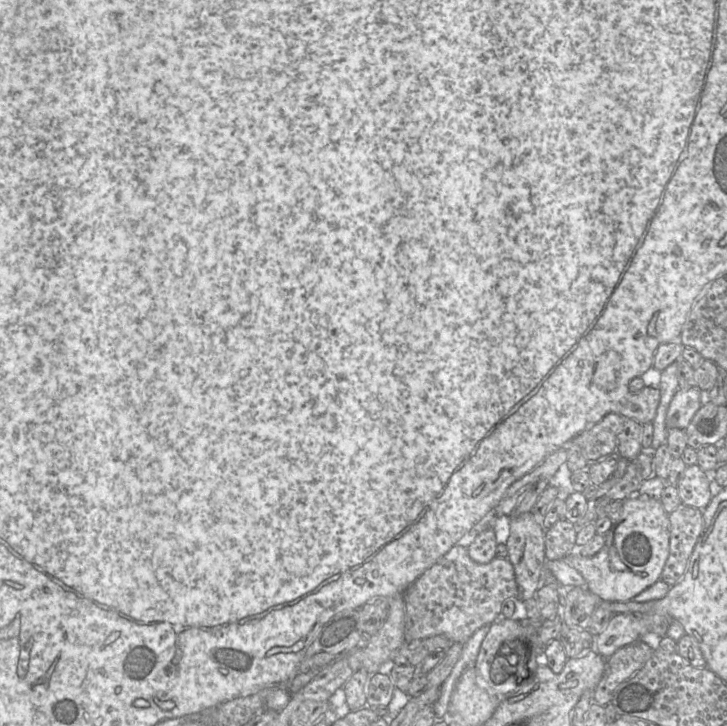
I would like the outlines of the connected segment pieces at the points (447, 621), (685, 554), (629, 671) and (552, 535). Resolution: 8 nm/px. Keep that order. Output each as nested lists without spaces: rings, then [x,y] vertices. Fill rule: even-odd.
[[[456,544],[405,591],[405,642],[444,635],[464,644],[479,628],[501,618],[504,601],[518,595],[508,558],[495,557],[487,564],[479,564],[470,558],[468,548]]]
[[[680,503],[669,514],[669,520],[669,556],[661,579],[672,587],[683,577],[694,547],[704,530],[703,510]]]
[[[636,641],[606,659],[604,674],[593,691],[594,702],[603,707],[609,704],[617,687],[641,670],[652,653],[648,643]]]
[[[566,519],[556,522],[545,531],[546,560],[561,560],[573,553],[576,547],[575,525]]]

